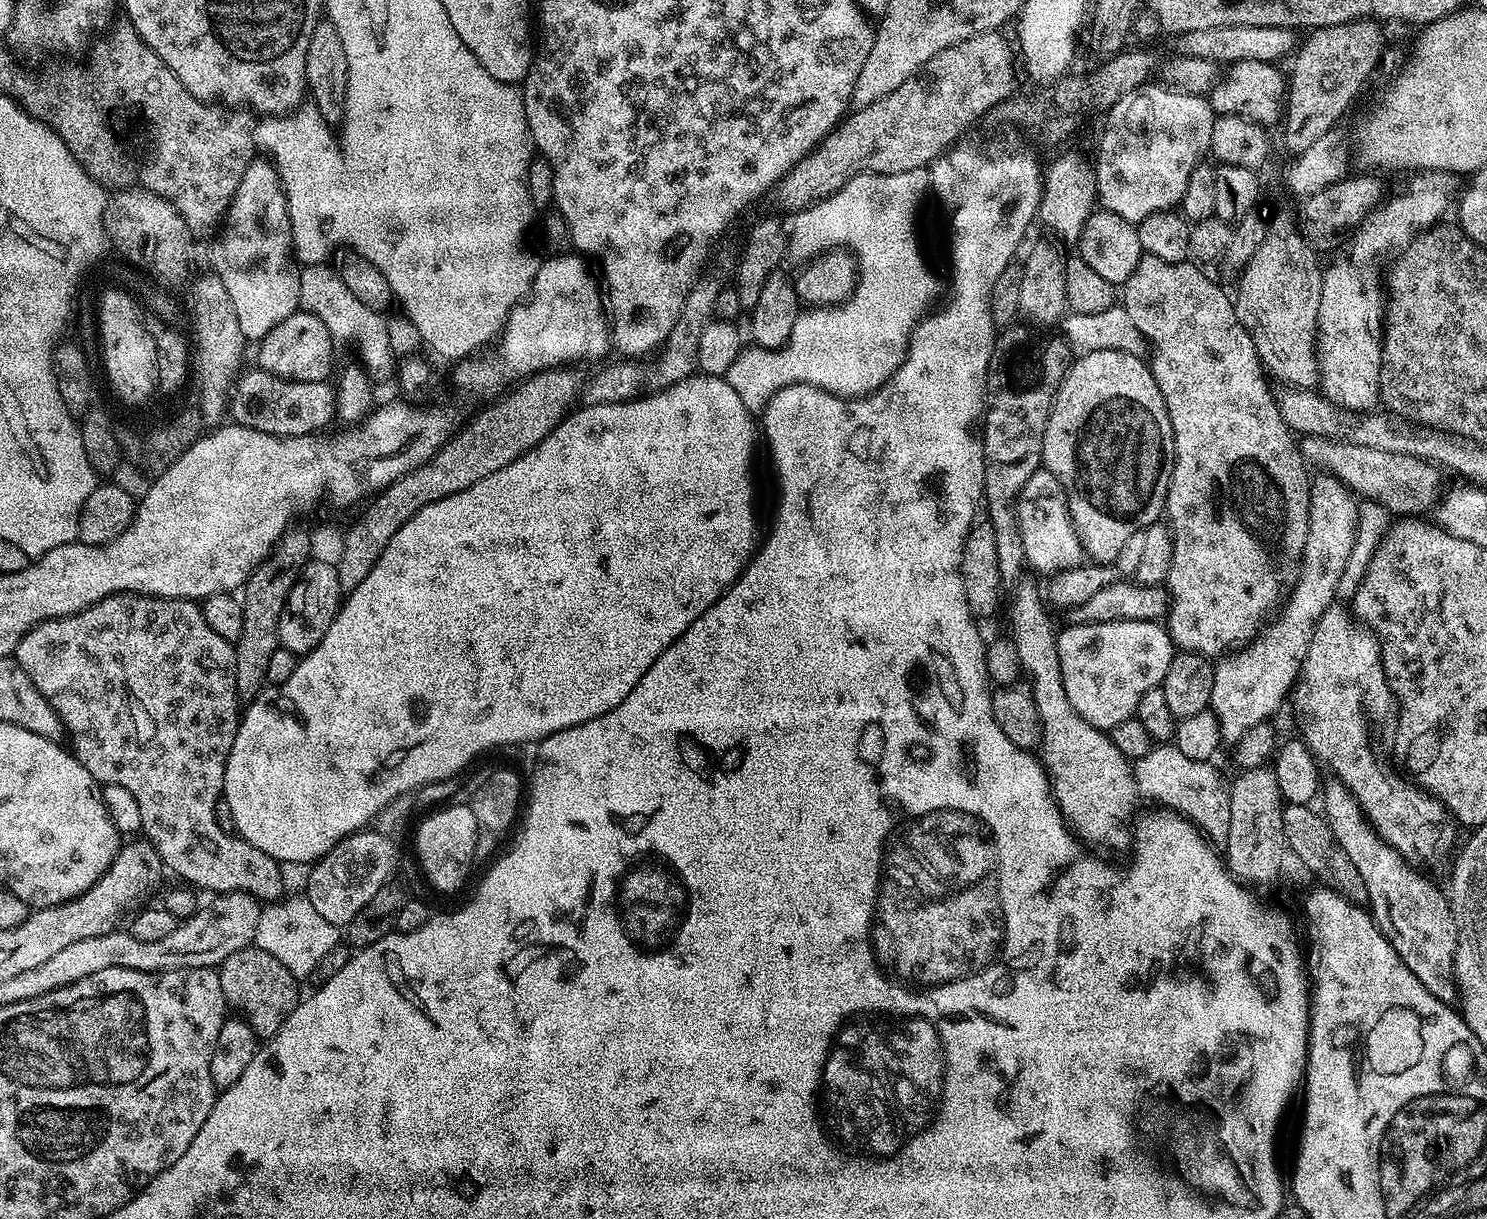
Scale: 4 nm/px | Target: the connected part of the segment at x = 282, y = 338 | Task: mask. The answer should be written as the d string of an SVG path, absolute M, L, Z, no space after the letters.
M297 310L259 341L260 362L258 364L261 369L272 372L282 379L322 383L333 375L332 347L334 347L333 338L322 322L322 318L316 317L312 312Z

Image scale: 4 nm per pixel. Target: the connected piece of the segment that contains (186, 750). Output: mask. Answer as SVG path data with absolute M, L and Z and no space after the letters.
M119 592L117 596L106 596L88 608L81 609L80 612L35 624L18 642L14 659L22 666L22 670L26 670L26 674L30 674L30 682L38 686L42 698L46 698L46 702L50 702L50 706L54 706L54 710L62 718L70 740L72 736L71 751L80 764L86 766L86 770L90 770L97 784L123 786L125 790L130 790L130 794L134 794L142 813L143 835L149 844L156 847L160 861L164 863L167 871L172 870L180 877L178 879L187 885L201 891L208 890L210 894L245 892L259 902L276 902L285 895L285 869L280 861L270 858L270 854L262 854L258 846L250 846L250 842L240 839L239 835L231 831L224 832L223 826L216 821L216 803L221 803L224 790L224 767L240 725L242 697L236 689L236 650L233 641L222 638L216 631L210 630L210 625L206 622L197 601L142 596L139 592Z

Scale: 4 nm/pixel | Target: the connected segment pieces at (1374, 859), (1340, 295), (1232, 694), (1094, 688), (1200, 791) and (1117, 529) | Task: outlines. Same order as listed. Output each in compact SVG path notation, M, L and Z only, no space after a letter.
M1334 784L1324 796L1323 815L1331 827L1335 840L1342 846L1342 850L1349 855L1350 860L1358 870L1362 882L1366 886L1368 895L1366 904L1372 913L1372 920L1382 930L1382 934L1394 946L1398 958L1406 962L1410 974L1434 994L1444 1004L1455 1005L1458 1000L1458 983L1456 980L1456 947L1458 946L1458 926L1454 922L1452 901L1448 899L1445 889L1431 884L1420 872L1412 869L1413 865L1405 860L1400 852L1388 846L1368 823L1367 817L1362 812L1360 804L1343 785Z
M1420 170L1408 184L1405 192L1380 202L1356 227L1347 241L1348 253L1332 260L1323 269L1322 299L1318 302L1318 326L1316 327L1316 357L1320 363L1319 391L1332 404L1353 410L1372 410L1381 403L1380 367L1384 349L1384 317L1386 315L1386 284L1380 280L1380 259L1387 252L1399 254L1441 219L1448 208L1448 199L1455 197L1457 177L1450 172Z
M1327 474L1317 477L1317 480L1315 477L1311 481L1308 497L1304 567L1300 570L1296 587L1279 613L1280 618L1266 636L1259 635L1247 648L1221 659L1215 665L1210 711L1216 715L1220 738L1225 745L1235 746L1242 734L1250 730L1250 726L1271 721L1280 703L1289 699L1318 618L1337 599L1339 578L1342 577L1356 536L1358 507L1352 501L1353 495L1336 477Z
M1155 620L1068 624L1057 631L1056 650L1062 686L1066 686L1070 706L1074 706L1090 726L1101 730L1111 730L1118 722L1135 717L1142 694L1163 685L1174 655L1167 627Z
M1158 744L1136 762L1132 776L1143 799L1162 802L1163 807L1192 821L1215 849L1222 850L1229 841L1230 806L1227 787L1220 784L1213 766L1209 761L1186 757L1174 744Z
M1094 350L1094 354L1077 356L1068 365L1064 373L1064 381L1058 386L1056 396L1052 400L1052 409L1046 422L1046 430L1042 434L1042 454L1040 455L1043 467L1053 472L1058 482L1068 495L1068 513L1072 525L1080 535L1080 544L1085 553L1097 564L1112 564L1120 556L1120 551L1128 544L1128 539L1135 537L1141 530L1149 528L1161 519L1164 512L1164 499L1168 496L1168 474L1170 457L1172 454L1172 427L1169 424L1168 412L1165 410L1164 399L1158 390L1158 384L1152 377L1152 369L1147 363L1140 361L1141 357L1134 352L1122 350Z

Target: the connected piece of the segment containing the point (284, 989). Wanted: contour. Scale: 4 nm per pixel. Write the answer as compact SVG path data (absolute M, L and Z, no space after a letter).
M249 946L230 954L219 966L220 981L222 982L222 994L229 1005L237 1008L239 1015L247 1020L257 1037L271 1038L278 1034L278 1030L294 1014L294 1010L300 1005L302 991L301 981L274 954L266 954L266 950L255 946Z

